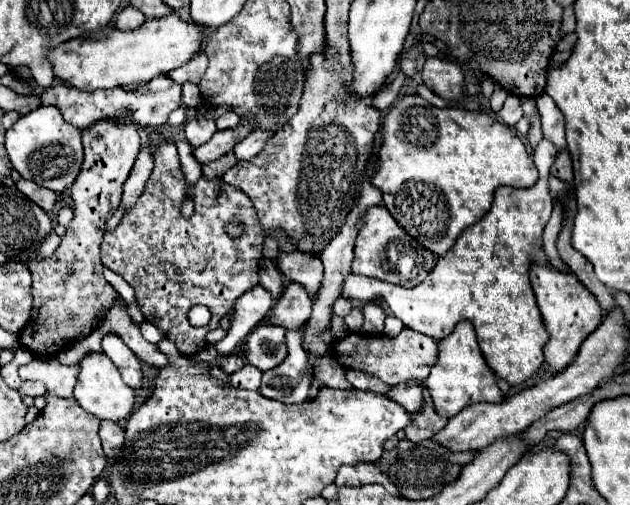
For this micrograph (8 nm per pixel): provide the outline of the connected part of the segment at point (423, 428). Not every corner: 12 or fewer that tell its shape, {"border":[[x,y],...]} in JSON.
{"border":[[425,389],[425,407],[415,413],[413,425],[405,429],[411,443],[431,439],[447,425],[429,391]]}

